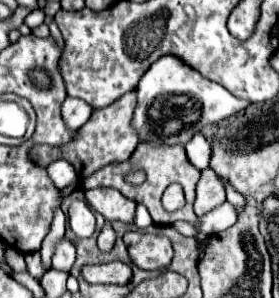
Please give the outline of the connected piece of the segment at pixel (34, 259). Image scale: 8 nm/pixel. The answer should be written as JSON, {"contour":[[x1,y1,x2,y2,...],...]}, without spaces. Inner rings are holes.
{"contour":[[36,251,36,253,26,253,24,255,26,257,26,269,28,269,28,273,32,275,32,277,42,277,44,275,44,269,42,269,42,261,40,261,40,253]]}

